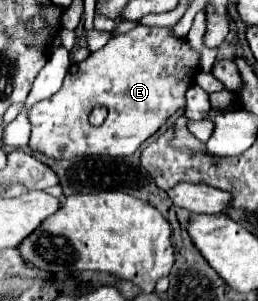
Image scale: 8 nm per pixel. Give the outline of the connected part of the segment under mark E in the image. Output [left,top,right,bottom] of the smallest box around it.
[27,26,199,158]

